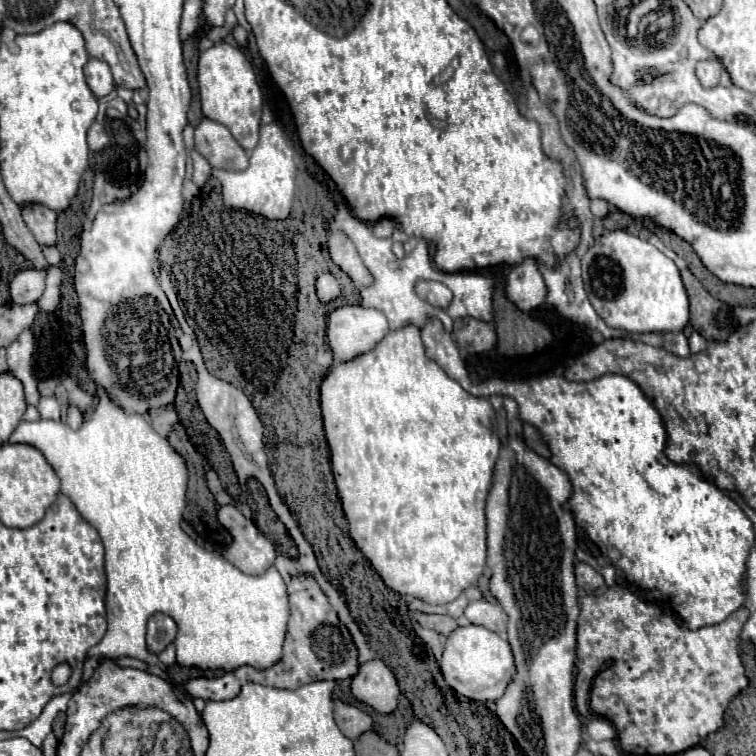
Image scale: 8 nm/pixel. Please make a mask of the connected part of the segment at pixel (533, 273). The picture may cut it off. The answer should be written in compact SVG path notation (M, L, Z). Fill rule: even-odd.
M524 260L514 266L506 278L506 296L514 306L522 312L530 312L544 302L546 284L538 272L538 264L534 260Z

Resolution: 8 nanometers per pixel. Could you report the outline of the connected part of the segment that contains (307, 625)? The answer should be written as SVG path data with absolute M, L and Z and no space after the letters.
M306 574L294 576L292 582L288 584L288 596L290 596L290 612L292 614L290 614L290 622L288 622L288 634L286 634L286 642L284 642L282 660L262 672L254 670L250 666L242 666L232 672L226 672L222 678L190 680L186 684L186 690L192 698L230 700L240 692L240 688L246 682L294 690L312 680L344 680L344 678L352 678L358 672L358 658L356 658L358 652L352 642L352 636L346 630L346 626L338 620L336 612L328 604L328 598L324 596L324 592L316 584L316 580Z

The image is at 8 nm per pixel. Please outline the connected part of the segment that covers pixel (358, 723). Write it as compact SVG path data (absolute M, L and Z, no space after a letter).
M342 700L334 702L334 720L336 720L340 732L350 740L356 740L360 734L364 734L372 728L372 718L368 714L364 714L356 706L346 704Z

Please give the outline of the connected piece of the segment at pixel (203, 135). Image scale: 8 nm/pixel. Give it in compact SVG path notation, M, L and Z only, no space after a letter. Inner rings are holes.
M202 118L194 132L194 148L208 160L212 168L244 170L248 166L248 154L234 140L230 130L214 120Z

